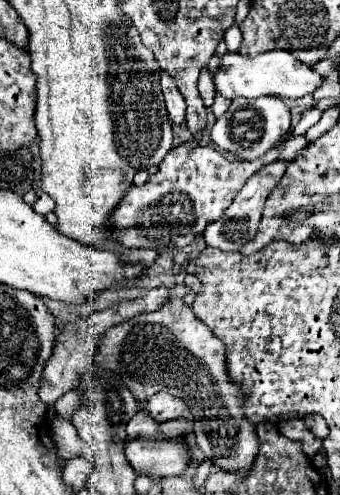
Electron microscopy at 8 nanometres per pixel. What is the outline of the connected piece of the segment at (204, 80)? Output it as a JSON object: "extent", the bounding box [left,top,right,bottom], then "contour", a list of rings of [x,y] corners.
{"extent":[198,70,216,108],"contour":[[[202,70],[200,72],[200,80],[198,80],[198,92],[200,92],[200,98],[204,102],[206,108],[210,108],[214,104],[214,96],[216,96],[216,90],[214,90],[214,82],[212,82],[212,76],[208,70]]]}

